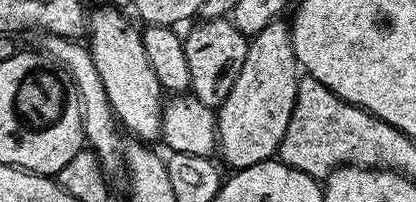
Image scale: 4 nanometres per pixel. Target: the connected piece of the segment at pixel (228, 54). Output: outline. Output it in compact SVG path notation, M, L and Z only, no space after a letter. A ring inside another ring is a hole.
M202 19L200 23L194 23L194 28L183 36L187 67L191 70L189 88L192 95L203 102L203 106L216 110L227 94L231 94L231 86L235 86L235 78L239 78L239 70L243 70L243 58L247 58L249 40L233 25L232 19Z

